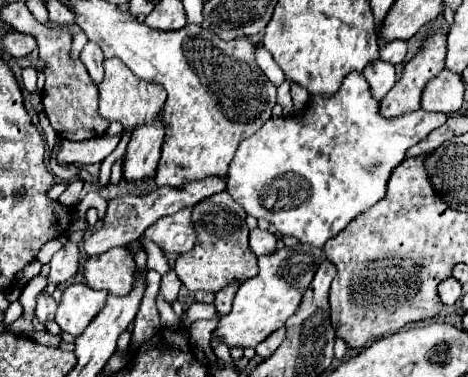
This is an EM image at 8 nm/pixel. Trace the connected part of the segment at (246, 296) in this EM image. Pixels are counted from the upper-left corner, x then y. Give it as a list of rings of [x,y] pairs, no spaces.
[[[305,243],[297,247],[281,247],[271,255],[259,257],[259,273],[241,281],[231,311],[219,317],[213,335],[227,347],[257,347],[275,329],[283,327],[285,321],[297,311],[321,259],[323,249]]]

